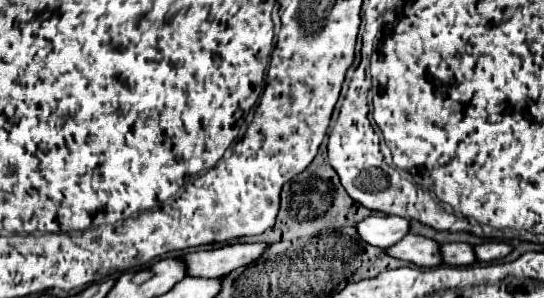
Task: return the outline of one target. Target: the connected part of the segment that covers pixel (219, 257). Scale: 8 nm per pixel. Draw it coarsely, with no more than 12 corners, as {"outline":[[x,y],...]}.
{"outline":[[266,242],[184,254],[188,276],[226,276],[260,258]]}

